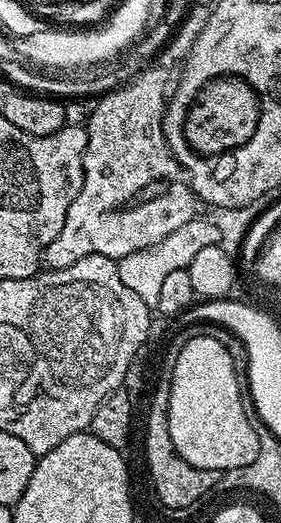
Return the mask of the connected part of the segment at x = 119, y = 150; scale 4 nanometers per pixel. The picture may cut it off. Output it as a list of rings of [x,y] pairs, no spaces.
[[[144,68],[131,80],[108,91],[97,101],[101,102],[93,108],[92,115],[89,116],[88,122],[86,121],[88,143],[86,144],[86,152],[84,153],[82,192],[78,192],[74,204],[70,204],[70,212],[66,212],[66,224],[62,224],[62,232],[58,232],[54,244],[50,244],[44,250],[42,262],[47,269],[57,270],[58,268],[66,268],[70,264],[74,264],[78,260],[82,260],[91,254],[106,256],[107,258],[117,260],[125,258],[126,256],[130,256],[130,252],[138,252],[142,248],[150,248],[154,244],[158,244],[163,238],[170,236],[170,232],[174,232],[174,228],[182,228],[182,224],[186,224],[191,218],[197,217],[197,196],[195,192],[192,191],[192,187],[188,184],[184,169],[180,167],[178,160],[170,152],[168,142],[164,138],[164,108],[166,105],[164,85],[166,85],[167,82],[168,78],[162,71]]]

